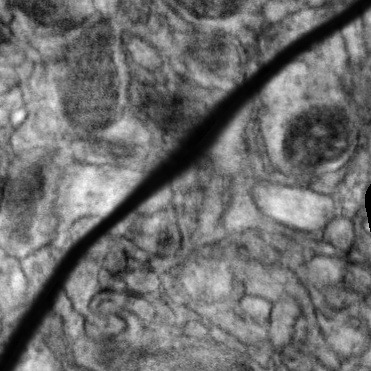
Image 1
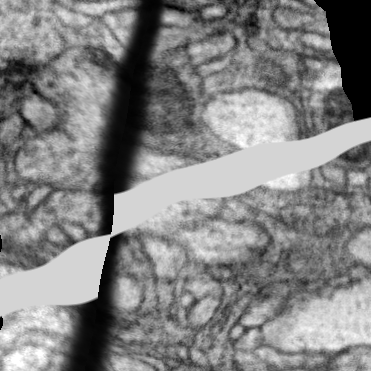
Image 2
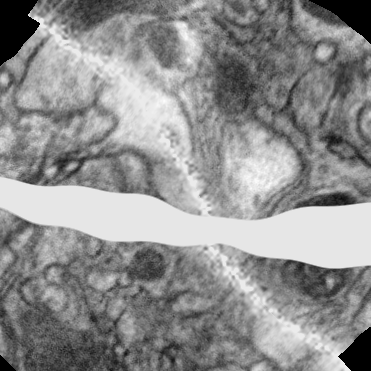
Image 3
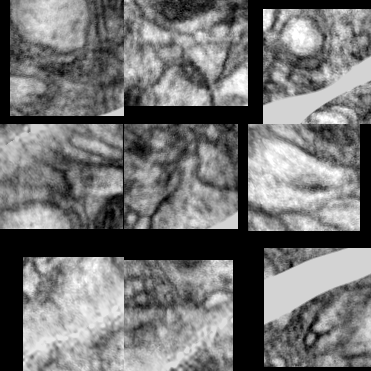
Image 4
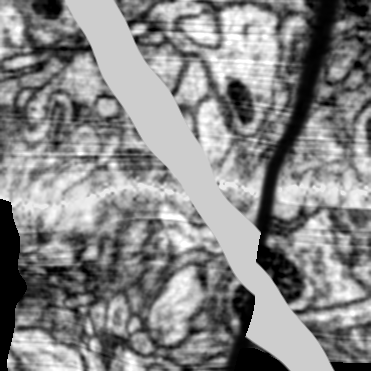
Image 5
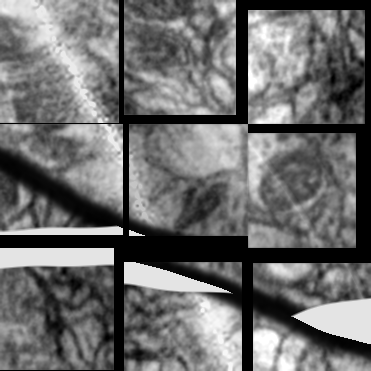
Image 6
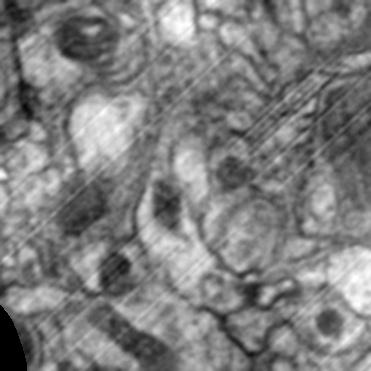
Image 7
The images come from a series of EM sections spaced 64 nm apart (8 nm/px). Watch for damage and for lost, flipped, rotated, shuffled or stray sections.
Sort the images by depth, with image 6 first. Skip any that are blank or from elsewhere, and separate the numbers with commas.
6, 1, 5, 3, 7, 4, 2

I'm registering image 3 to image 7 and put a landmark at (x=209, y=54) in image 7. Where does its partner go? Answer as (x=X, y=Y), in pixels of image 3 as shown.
(x=240, y=347)

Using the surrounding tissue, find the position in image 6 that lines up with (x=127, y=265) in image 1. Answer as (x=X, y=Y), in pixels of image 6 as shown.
(x=137, y=321)

